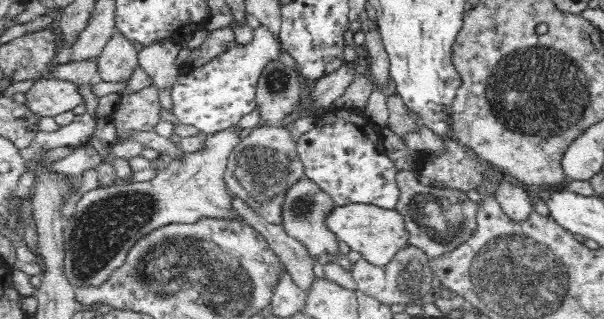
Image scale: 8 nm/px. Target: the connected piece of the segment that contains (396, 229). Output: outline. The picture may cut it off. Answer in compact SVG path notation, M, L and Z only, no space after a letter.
M364 204L338 206L326 219L326 225L338 235L338 239L345 241L352 251L357 251L362 258L376 267L387 267L410 244L410 232L406 228L404 216L397 210L382 209Z

